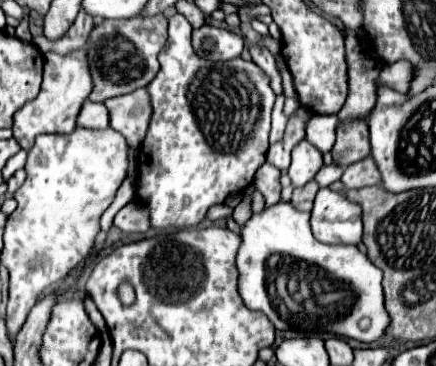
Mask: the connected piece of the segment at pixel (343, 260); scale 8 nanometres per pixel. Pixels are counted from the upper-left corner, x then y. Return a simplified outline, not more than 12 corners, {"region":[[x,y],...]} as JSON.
{"region":[[279,201],[241,231],[239,295],[281,331],[371,343],[383,271]]}

